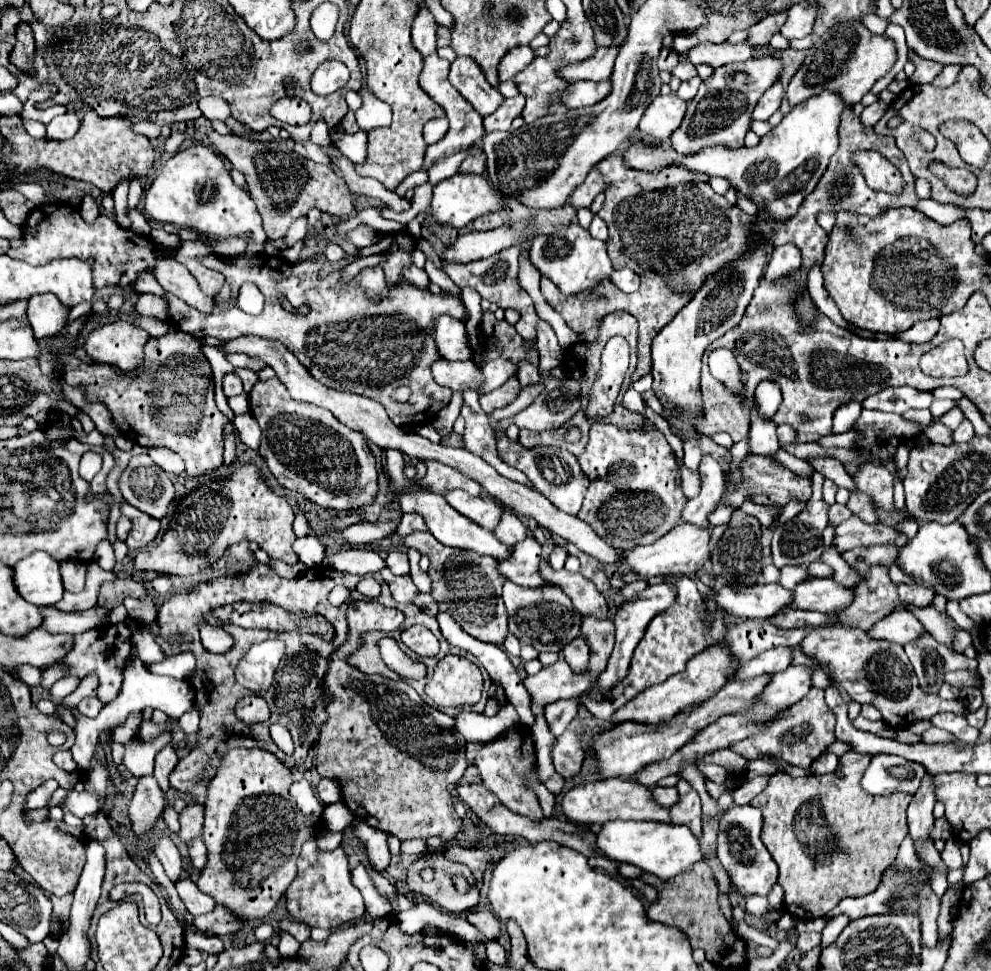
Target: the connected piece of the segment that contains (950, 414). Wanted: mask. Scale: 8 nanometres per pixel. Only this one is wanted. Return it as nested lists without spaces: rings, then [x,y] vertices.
[[[952,408],[952,410],[948,410],[948,412],[942,416],[942,422],[944,422],[950,430],[956,430],[962,420],[964,420],[964,414],[962,414],[960,408]]]

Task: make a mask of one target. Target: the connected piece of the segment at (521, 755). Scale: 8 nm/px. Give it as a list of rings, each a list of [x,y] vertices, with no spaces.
[[[516,724],[510,730],[506,730],[502,736],[498,736],[496,740],[482,744],[482,748],[476,752],[474,764],[482,776],[482,784],[490,792],[494,792],[504,806],[532,820],[540,820],[544,816],[538,796],[526,786],[528,780],[540,782],[540,774],[538,774],[538,764],[536,764],[536,746],[532,740],[532,732],[526,730],[524,724]]]

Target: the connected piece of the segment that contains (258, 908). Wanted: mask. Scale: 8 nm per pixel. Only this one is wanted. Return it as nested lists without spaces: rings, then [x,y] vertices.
[[[234,748],[226,752],[214,778],[208,782],[202,832],[208,848],[208,862],[196,884],[204,894],[212,896],[216,904],[226,906],[234,916],[238,916],[240,922],[252,922],[270,914],[290,882],[296,878],[296,858],[310,834],[312,822],[296,808],[296,802],[288,794],[290,784],[290,768],[286,768],[272,752],[260,748]]]

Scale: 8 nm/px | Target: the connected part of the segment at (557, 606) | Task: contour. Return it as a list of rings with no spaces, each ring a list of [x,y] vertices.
[[[512,580],[504,582],[502,600],[508,610],[508,628],[510,634],[516,636],[522,644],[534,646],[538,652],[562,652],[562,648],[580,636],[578,624],[582,616],[574,610],[572,600],[558,588],[558,586],[538,586],[538,588],[524,588],[514,584]]]

